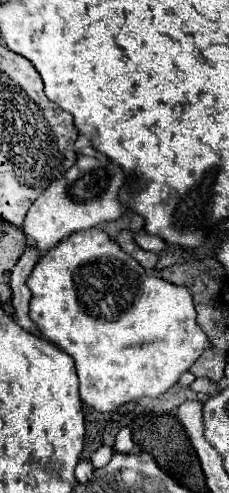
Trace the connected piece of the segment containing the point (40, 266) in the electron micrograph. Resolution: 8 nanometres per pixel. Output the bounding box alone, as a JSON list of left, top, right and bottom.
[26,228,210,412]

